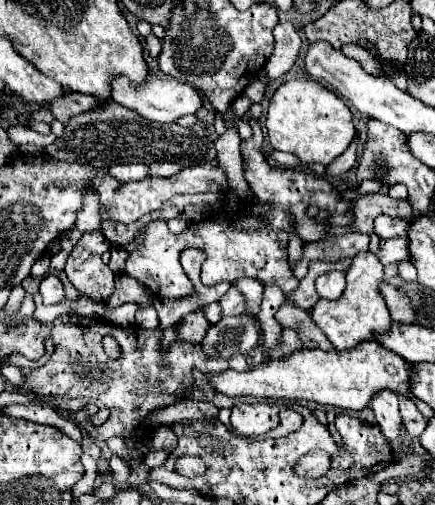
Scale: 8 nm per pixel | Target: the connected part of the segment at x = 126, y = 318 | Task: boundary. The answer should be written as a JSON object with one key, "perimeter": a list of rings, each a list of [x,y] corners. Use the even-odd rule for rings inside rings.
{"perimeter":[[[132,302],[122,304],[122,306],[114,308],[114,310],[104,308],[104,318],[110,320],[112,324],[116,324],[116,326],[130,326],[130,324],[134,324],[134,314],[136,314],[136,310],[138,310],[138,306],[132,304]]]}

